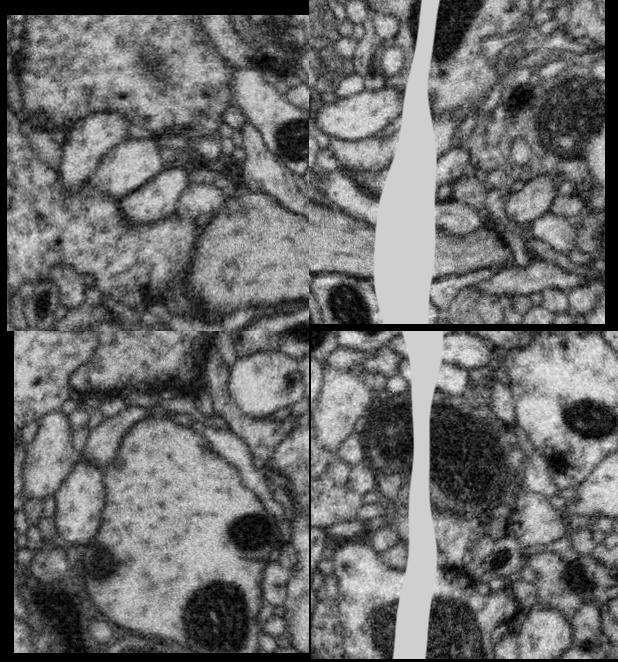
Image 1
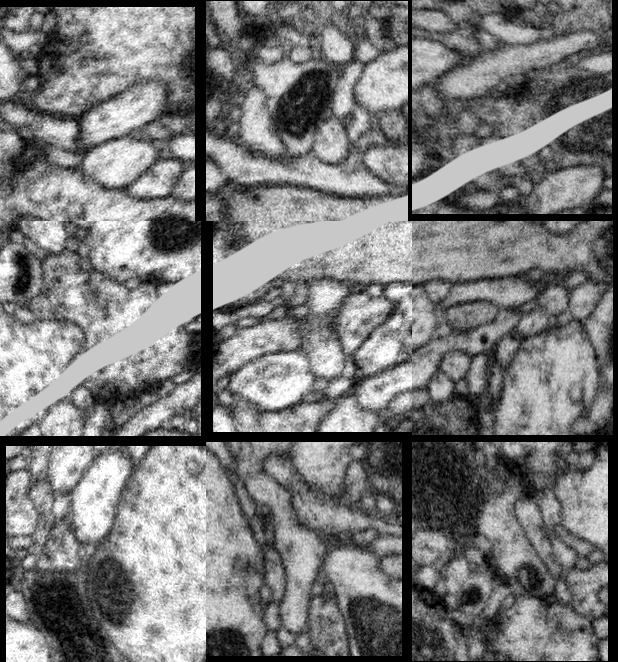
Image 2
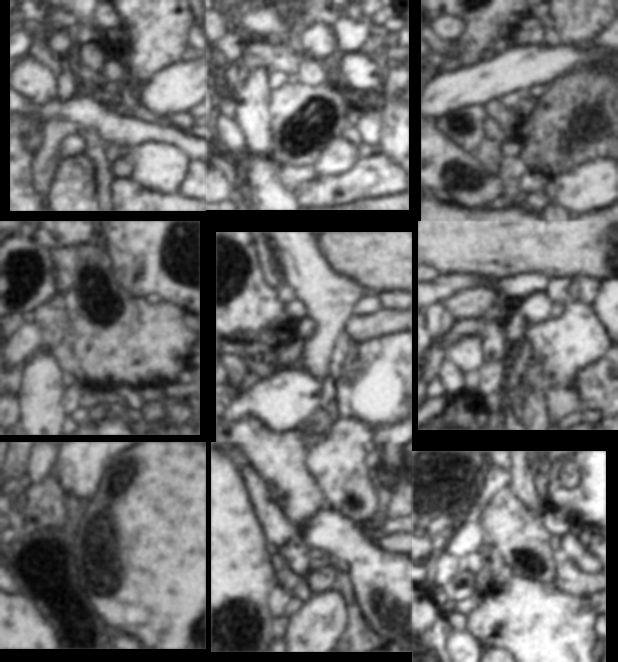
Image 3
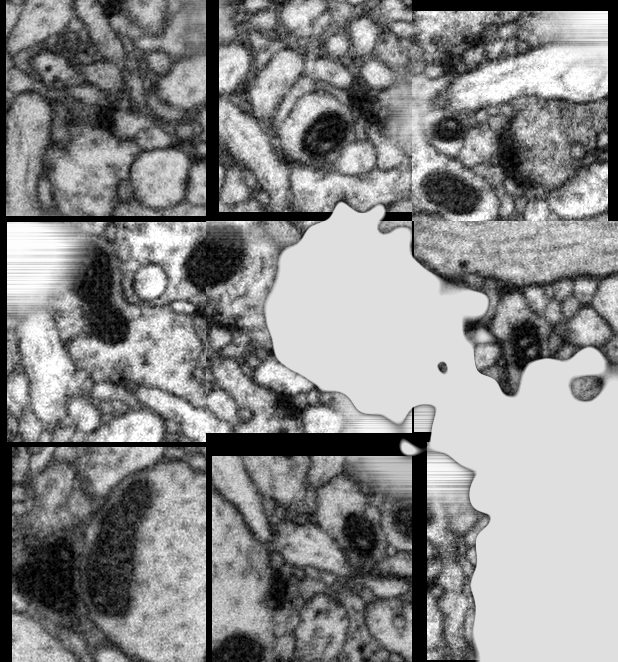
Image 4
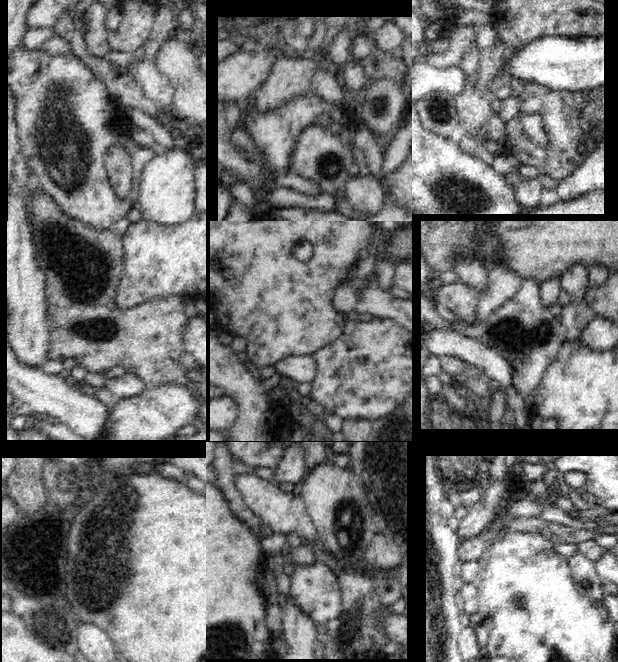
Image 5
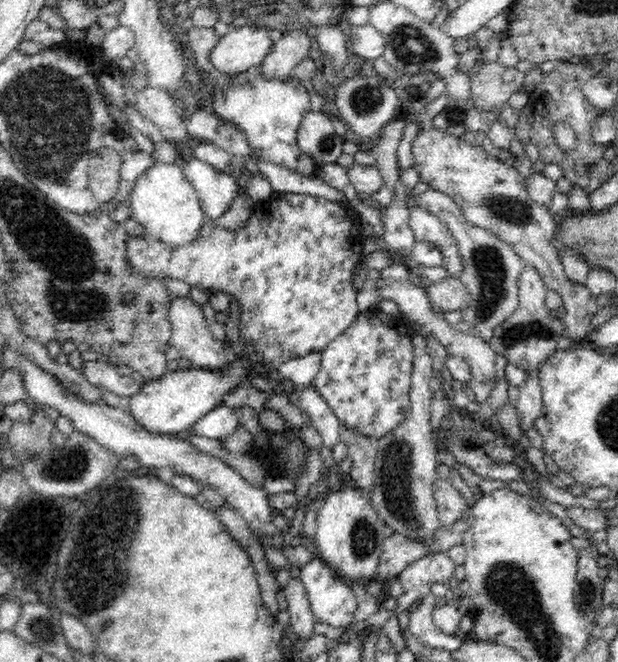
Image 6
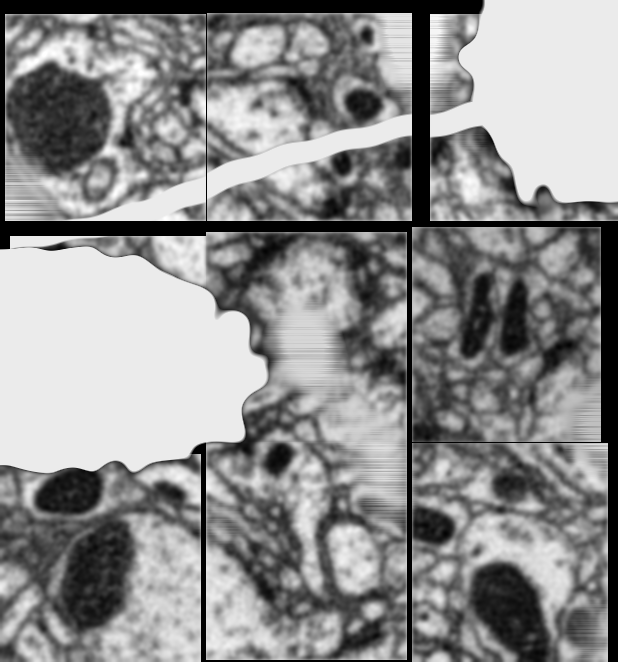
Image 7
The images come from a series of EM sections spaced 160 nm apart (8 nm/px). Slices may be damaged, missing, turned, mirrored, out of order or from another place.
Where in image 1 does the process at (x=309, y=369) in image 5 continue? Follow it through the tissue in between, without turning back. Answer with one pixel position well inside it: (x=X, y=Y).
(x=263, y=385)

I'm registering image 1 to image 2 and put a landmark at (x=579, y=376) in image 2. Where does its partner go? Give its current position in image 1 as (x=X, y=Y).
(x=613, y=369)

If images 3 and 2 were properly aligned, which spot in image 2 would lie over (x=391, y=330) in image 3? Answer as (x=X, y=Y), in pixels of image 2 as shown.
(x=403, y=315)

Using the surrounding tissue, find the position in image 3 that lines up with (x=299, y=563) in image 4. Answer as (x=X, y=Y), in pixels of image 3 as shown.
(x=299, y=539)

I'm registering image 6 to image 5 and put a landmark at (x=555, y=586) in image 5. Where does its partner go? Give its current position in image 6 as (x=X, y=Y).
(x=549, y=576)

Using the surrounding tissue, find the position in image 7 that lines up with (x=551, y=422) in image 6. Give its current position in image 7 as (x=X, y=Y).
(x=539, y=436)

